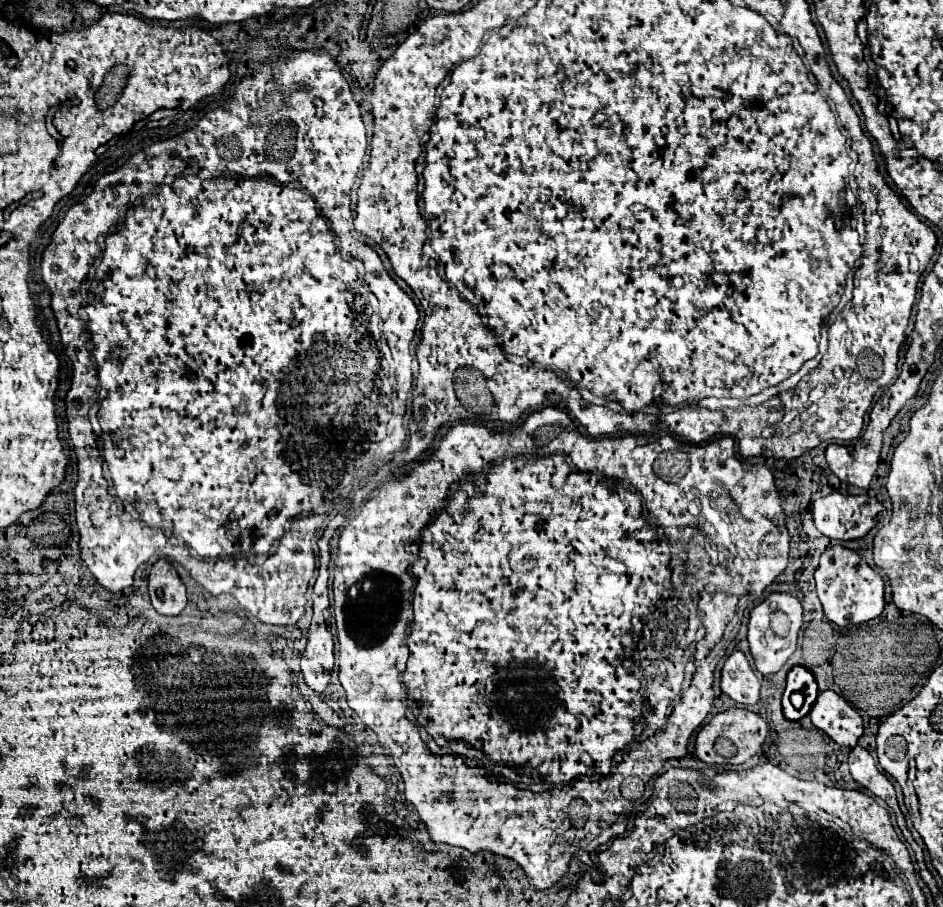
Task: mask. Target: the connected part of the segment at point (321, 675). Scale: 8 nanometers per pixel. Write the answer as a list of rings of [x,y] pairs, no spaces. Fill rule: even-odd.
[[[314,614],[306,648],[302,652],[302,676],[314,692],[324,692],[334,668],[334,642],[326,616]]]

